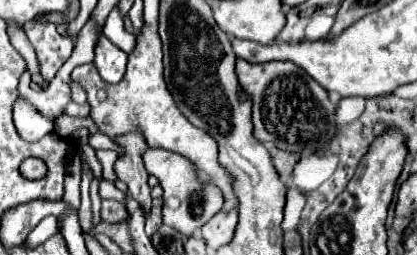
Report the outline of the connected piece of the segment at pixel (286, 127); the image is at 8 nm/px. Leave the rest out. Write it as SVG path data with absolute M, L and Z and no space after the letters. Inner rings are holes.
M237 59L237 77L241 89L251 97L253 101L253 125L255 125L255 137L259 141L271 141L275 147L285 151L305 151L305 149L325 149L331 143L331 127L335 117L335 105L327 99L327 91L309 77L301 67L297 67L291 61L273 61L273 63L249 63Z

